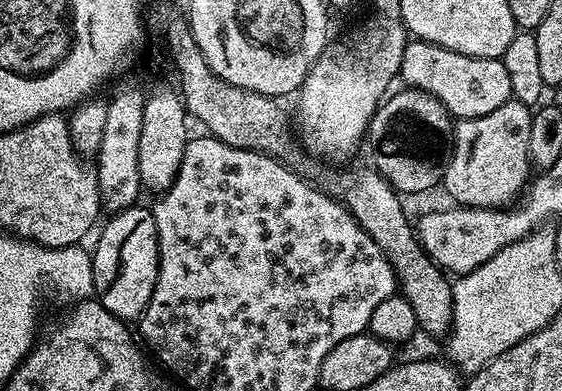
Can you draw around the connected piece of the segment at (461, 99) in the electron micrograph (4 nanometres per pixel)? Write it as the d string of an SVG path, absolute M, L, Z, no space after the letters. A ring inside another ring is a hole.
M425 39L408 42L401 69L401 79L416 92L430 92L439 102L440 108L456 120L477 119L501 109L511 98L509 72L505 69L502 59L478 59L438 47Z

